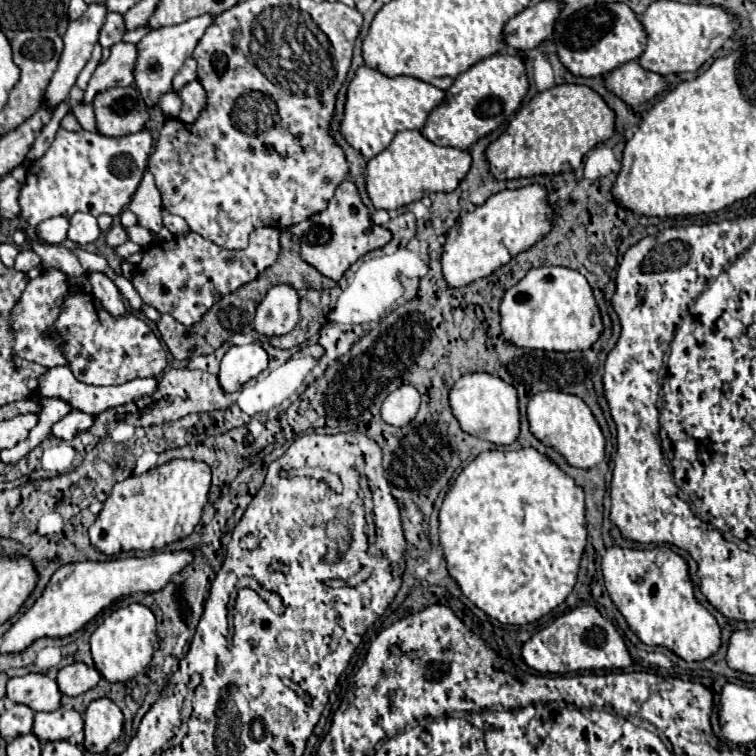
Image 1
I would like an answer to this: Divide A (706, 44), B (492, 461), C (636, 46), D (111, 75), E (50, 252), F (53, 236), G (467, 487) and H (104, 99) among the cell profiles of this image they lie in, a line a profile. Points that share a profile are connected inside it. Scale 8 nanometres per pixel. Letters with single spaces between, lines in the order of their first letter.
A
B G
C
D
E
F
H

